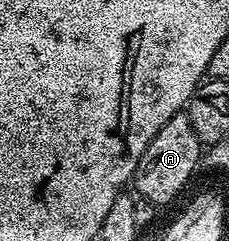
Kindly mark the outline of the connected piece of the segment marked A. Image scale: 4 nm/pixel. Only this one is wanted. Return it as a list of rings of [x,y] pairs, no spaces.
[[[183,113],[173,115],[155,137],[151,145],[143,149],[143,157],[137,166],[135,184],[142,200],[147,203],[164,205],[169,203],[189,183],[189,178],[197,171],[197,162],[203,159],[203,144],[195,133],[188,116]]]

